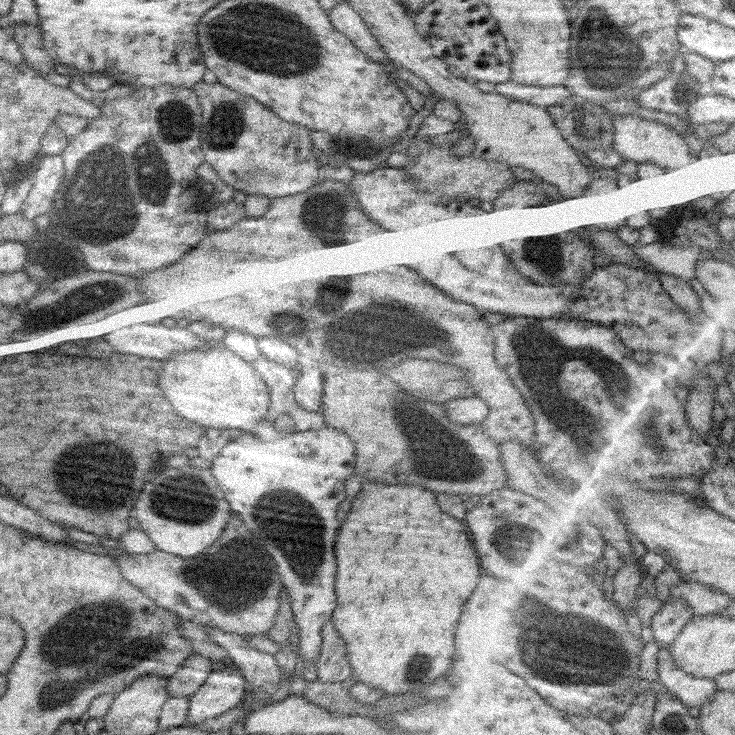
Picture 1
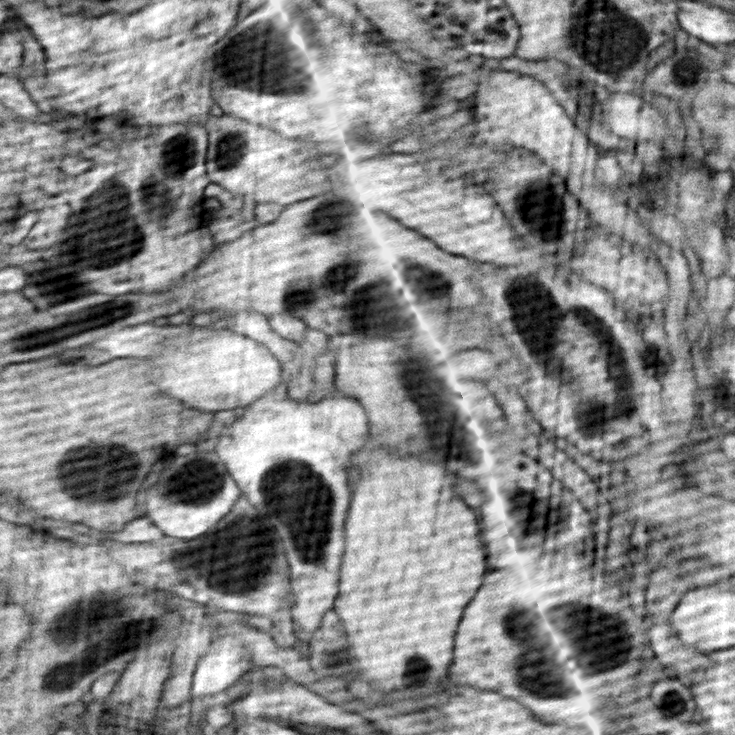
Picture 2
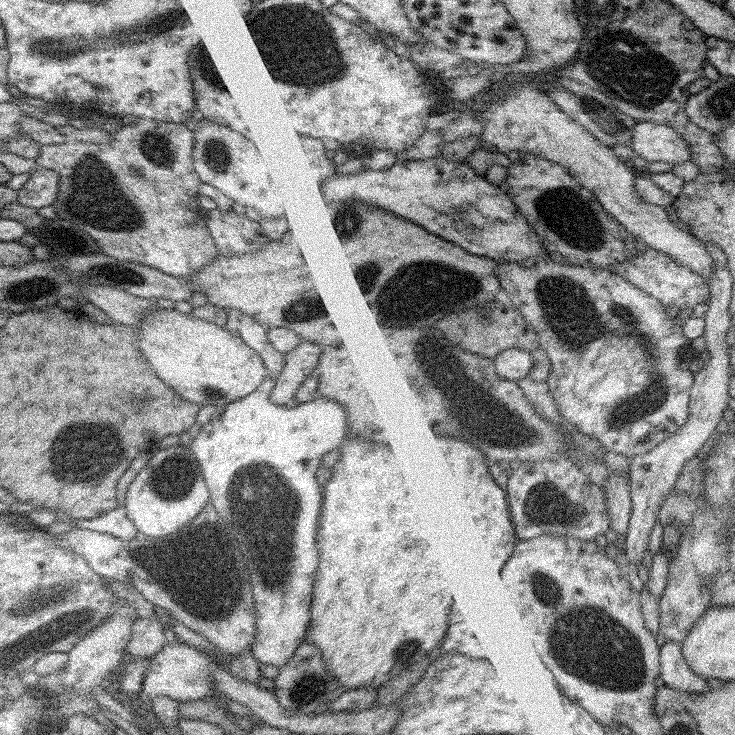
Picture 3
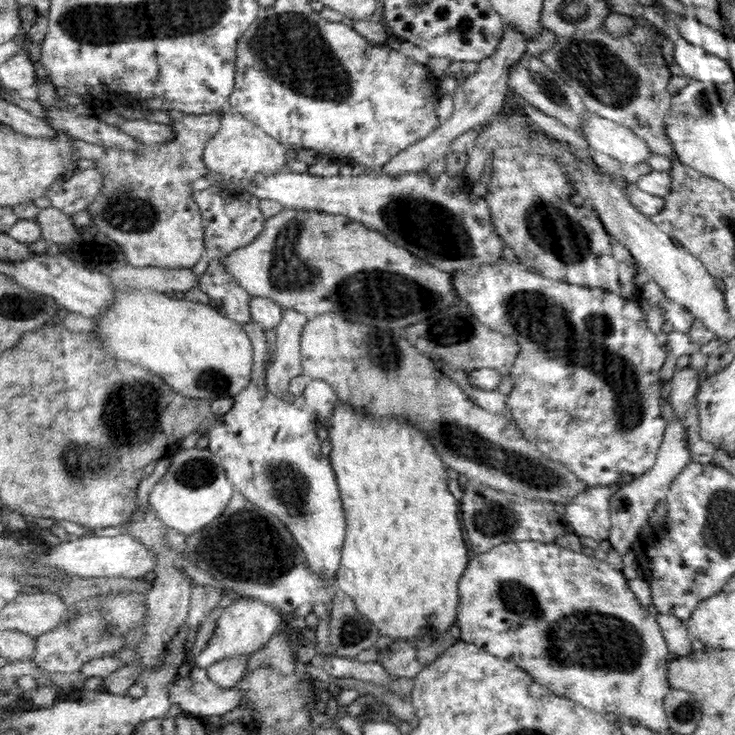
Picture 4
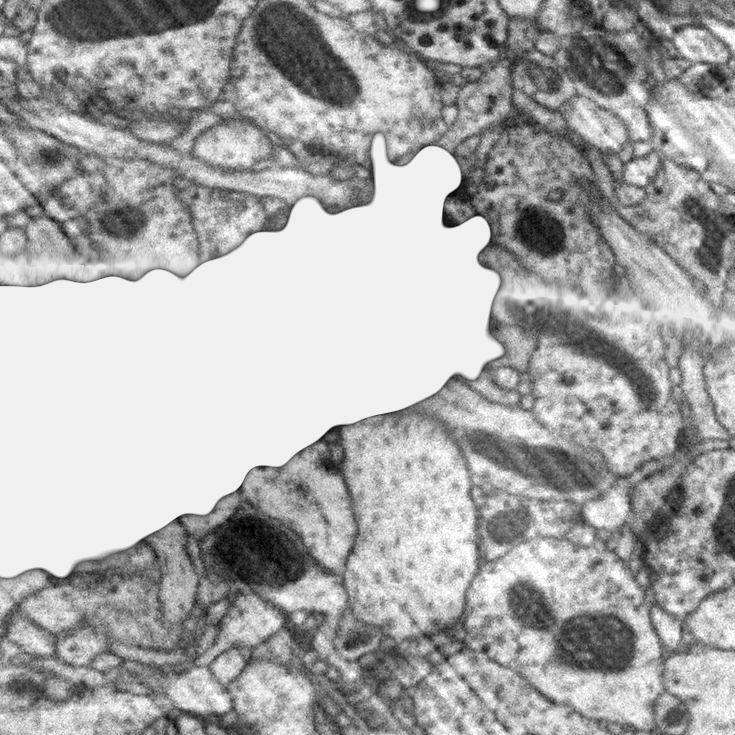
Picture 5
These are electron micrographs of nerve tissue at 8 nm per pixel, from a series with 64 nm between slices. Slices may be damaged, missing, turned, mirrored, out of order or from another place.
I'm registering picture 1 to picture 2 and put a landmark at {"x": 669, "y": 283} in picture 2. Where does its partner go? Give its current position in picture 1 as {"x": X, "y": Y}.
{"x": 680, "y": 317}

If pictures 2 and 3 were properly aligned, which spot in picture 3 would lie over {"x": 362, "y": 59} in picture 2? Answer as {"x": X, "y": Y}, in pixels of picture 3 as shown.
{"x": 369, "y": 65}

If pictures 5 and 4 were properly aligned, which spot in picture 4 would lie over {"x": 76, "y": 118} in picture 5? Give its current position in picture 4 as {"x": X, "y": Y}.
{"x": 88, "y": 120}

